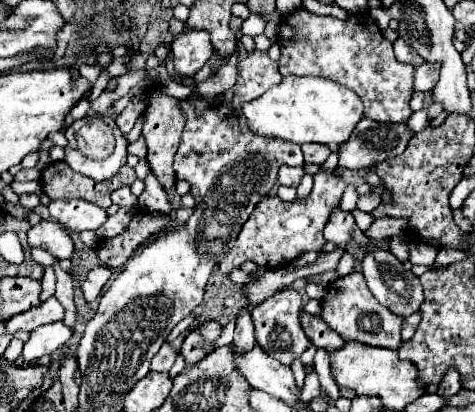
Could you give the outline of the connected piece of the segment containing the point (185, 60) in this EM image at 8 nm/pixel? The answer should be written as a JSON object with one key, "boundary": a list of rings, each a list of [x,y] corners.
{"boundary":[[[183,29],[183,33],[173,41],[173,63],[175,63],[175,75],[189,75],[193,77],[211,57],[213,45],[209,39],[209,31],[205,29]]]}

